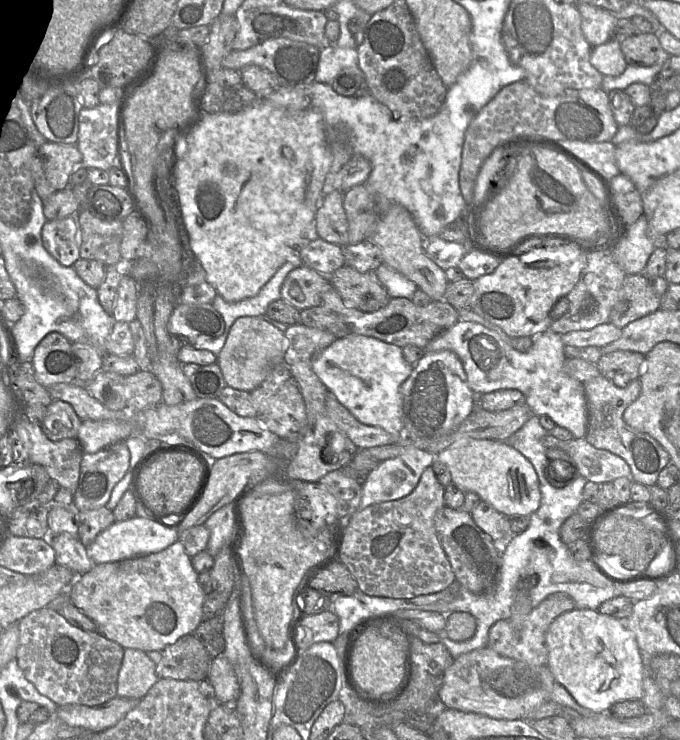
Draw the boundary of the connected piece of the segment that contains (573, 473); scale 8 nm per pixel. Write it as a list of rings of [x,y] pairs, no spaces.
[[[547,447],[546,457],[544,475],[552,486],[564,488],[580,475],[576,463],[566,451]]]

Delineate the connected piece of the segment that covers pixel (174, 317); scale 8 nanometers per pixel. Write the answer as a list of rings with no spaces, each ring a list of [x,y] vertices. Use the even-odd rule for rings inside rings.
[[[177,302],[168,321],[169,332],[179,340],[199,336],[219,337],[225,324],[222,316],[211,304],[185,304]]]

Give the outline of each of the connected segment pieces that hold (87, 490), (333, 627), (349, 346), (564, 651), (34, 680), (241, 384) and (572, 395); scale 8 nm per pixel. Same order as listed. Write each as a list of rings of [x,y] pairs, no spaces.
[[[124,440],[95,453],[83,453],[73,504],[81,512],[105,506],[116,483],[125,475],[130,452]]]
[[[330,611],[316,615],[306,615],[296,629],[295,638],[301,650],[315,643],[333,642],[339,630],[339,618]]]
[[[352,334],[337,338],[314,360],[313,371],[336,399],[361,423],[378,426],[393,435],[404,436],[401,386],[414,367],[404,359],[402,348],[379,339]]]
[[[574,608],[553,620],[546,633],[546,645],[549,670],[579,706],[593,713],[606,713],[618,702],[641,700],[643,658],[634,632],[624,621],[597,610]]]
[[[48,607],[30,612],[18,621],[17,663],[26,679],[40,694],[58,706],[96,706],[117,696],[117,679],[124,648],[99,632],[89,632],[70,624]]]
[[[239,317],[230,329],[216,364],[219,365],[228,386],[251,392],[267,378],[274,365],[284,360],[287,348],[285,332],[260,317]]]
[[[459,320],[453,326],[446,329],[424,348],[426,352],[438,352],[450,350],[454,352],[463,364],[470,389],[476,394],[485,394],[502,389],[517,389],[525,396],[525,403],[536,416],[548,415],[556,425],[569,430],[573,438],[585,438],[588,428],[588,408],[584,391],[584,385],[567,375],[564,370],[566,356],[565,344],[558,334],[550,329],[540,333],[526,352],[520,352],[506,343],[496,332],[481,324]]]

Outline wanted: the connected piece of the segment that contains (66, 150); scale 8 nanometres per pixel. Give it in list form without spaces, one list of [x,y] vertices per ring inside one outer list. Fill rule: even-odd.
[[[46,141],[37,150],[46,178],[51,187],[63,190],[69,187],[70,176],[82,166],[82,154],[76,145],[64,145]]]

